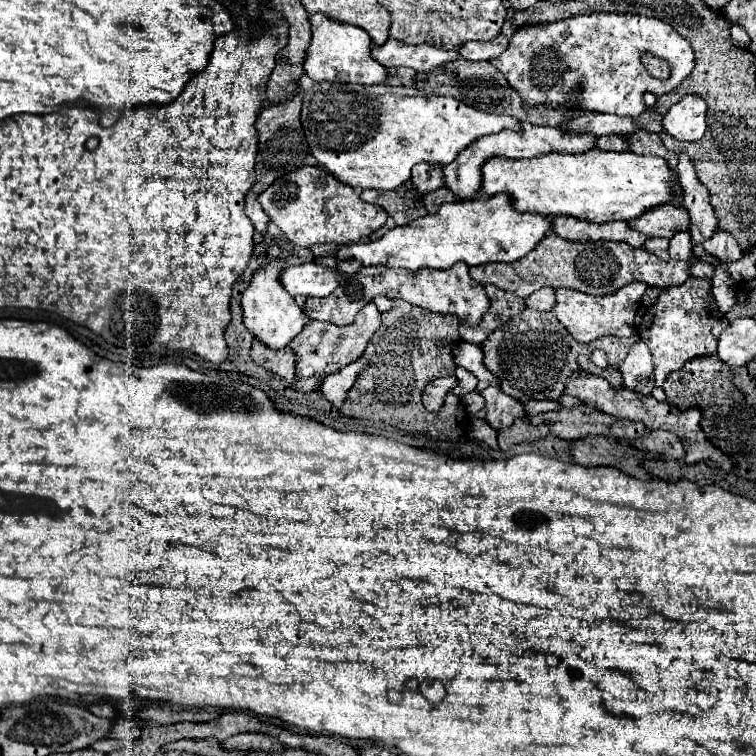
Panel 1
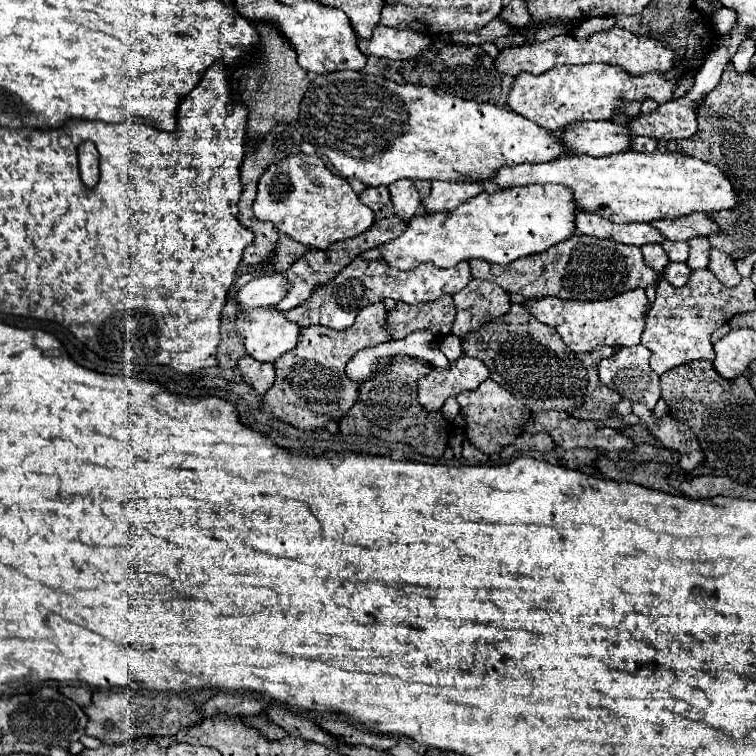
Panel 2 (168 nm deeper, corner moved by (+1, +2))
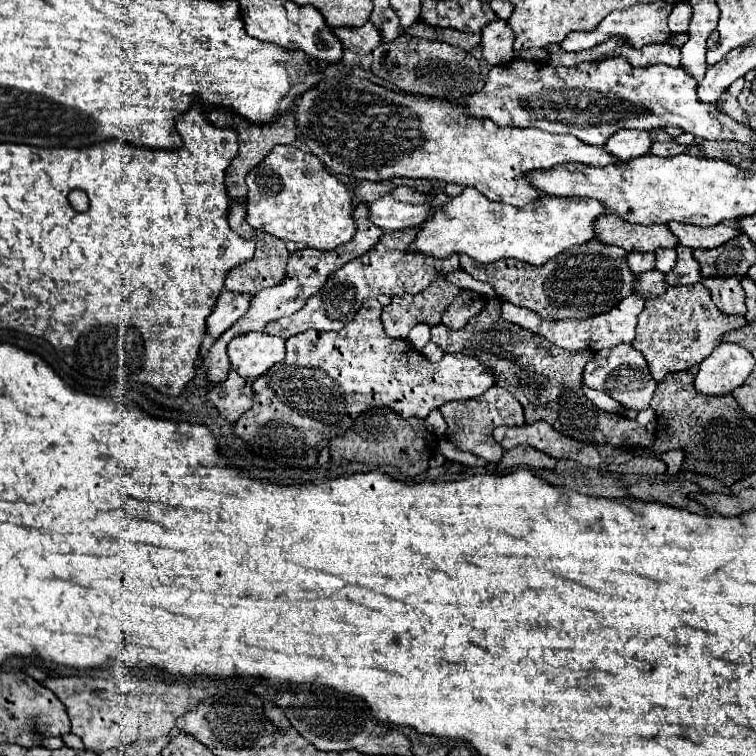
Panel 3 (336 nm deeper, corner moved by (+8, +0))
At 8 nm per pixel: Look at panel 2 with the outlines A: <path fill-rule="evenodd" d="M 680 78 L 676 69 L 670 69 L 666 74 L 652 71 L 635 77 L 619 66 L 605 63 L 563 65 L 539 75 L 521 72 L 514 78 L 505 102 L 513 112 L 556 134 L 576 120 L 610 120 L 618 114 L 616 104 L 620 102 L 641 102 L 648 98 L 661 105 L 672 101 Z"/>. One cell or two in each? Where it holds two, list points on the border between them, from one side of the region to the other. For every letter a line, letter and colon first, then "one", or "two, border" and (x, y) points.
A: one

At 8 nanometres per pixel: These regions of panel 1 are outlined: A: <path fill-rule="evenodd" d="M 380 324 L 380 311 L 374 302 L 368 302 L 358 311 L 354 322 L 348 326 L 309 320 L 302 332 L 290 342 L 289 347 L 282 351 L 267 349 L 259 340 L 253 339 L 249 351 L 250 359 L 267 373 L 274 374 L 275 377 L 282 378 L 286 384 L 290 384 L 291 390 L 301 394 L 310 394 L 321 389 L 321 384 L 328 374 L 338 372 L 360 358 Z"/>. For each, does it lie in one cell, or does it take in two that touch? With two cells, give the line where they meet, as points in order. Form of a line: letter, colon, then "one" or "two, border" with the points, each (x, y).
A: two, border (289, 347), (294, 355), (294, 378), (290, 384)

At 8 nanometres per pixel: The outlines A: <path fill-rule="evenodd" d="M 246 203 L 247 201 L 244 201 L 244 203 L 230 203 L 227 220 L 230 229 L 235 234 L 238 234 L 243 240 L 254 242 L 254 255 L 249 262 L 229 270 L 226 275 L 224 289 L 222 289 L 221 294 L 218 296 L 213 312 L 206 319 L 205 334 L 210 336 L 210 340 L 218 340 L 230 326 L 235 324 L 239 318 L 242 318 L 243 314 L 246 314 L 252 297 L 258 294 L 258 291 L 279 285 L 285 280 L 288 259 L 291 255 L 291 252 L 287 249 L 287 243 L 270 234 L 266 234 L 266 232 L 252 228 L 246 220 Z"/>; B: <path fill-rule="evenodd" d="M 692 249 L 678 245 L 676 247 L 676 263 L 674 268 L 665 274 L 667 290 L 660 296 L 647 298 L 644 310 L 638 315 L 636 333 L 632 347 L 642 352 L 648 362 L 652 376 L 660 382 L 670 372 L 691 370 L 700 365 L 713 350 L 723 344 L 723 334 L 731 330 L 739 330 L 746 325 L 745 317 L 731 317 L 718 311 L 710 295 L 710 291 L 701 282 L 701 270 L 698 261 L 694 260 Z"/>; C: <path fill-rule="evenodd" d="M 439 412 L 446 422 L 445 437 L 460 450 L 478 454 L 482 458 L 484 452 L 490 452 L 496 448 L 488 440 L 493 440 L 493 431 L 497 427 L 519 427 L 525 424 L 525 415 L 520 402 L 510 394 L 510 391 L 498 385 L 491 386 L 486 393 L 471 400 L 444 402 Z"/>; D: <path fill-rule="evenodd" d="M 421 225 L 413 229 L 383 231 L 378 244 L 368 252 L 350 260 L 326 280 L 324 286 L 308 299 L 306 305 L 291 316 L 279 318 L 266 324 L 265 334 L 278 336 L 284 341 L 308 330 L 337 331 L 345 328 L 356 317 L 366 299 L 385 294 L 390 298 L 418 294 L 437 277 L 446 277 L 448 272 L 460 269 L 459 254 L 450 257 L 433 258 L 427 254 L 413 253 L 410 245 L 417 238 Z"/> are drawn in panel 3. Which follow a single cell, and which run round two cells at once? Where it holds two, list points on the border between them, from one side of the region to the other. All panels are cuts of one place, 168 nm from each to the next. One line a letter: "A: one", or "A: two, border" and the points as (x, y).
A: two, border (224, 289), (248, 294), (251, 297)
B: two, border (700, 281), (693, 284), (667, 286)
C: one
D: one

